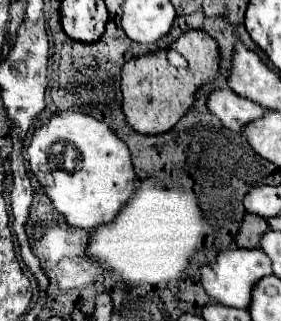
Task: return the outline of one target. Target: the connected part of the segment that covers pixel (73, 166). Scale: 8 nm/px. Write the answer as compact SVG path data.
M58 113L46 125L38 127L34 131L32 143L28 145L28 161L34 175L44 185L46 195L52 199L54 207L68 219L70 225L88 231L96 229L102 223L110 223L110 219L114 219L114 215L134 195L136 189L136 175L126 143L104 121L98 121L84 113Z

